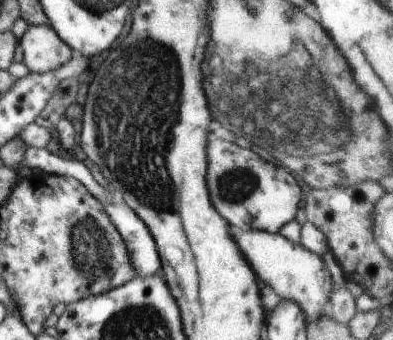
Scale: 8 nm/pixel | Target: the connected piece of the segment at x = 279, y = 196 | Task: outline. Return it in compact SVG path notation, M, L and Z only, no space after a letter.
M212 139L208 145L208 189L210 189L210 199L216 207L216 211L234 227L244 231L262 230L273 234L295 220L298 205L302 201L302 189L298 186L296 179L287 168L276 167L275 163L265 161L258 153L250 149L242 149L236 143L222 141L222 139Z

